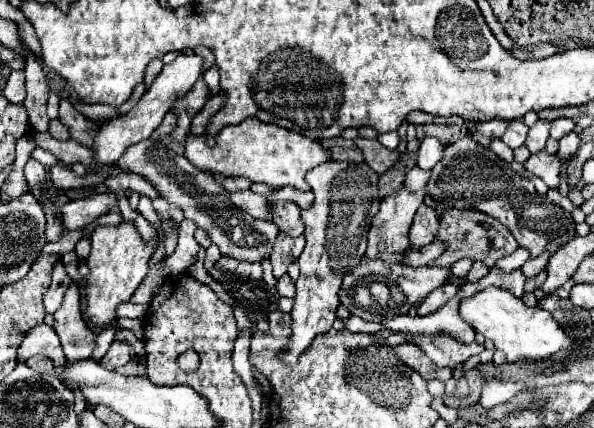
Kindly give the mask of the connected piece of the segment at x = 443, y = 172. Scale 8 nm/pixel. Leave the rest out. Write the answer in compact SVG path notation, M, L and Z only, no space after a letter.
M466 135L444 149L444 157L432 169L432 177L426 183L426 193L442 207L474 209L492 215L506 225L518 245L526 247L532 255L542 251L550 251L552 255L558 245L564 245L576 235L570 213L566 217L564 209L550 203L546 195L540 195L530 179L520 177L504 159L494 155L490 147L474 141L472 135Z

